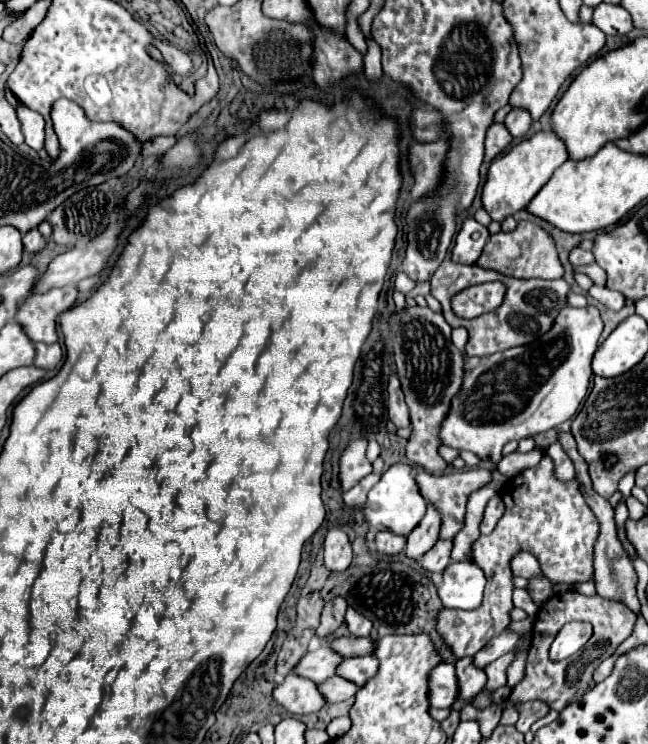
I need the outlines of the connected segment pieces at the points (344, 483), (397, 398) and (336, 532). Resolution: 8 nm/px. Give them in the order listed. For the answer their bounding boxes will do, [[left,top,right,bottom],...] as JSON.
[[339,439,371,491],[387,375,411,429],[325,529,351,571]]

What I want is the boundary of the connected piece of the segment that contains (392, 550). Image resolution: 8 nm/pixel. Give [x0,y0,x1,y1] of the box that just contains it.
[375,531,405,557]

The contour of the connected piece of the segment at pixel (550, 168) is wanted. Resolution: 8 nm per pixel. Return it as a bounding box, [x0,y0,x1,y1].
[481,133,567,221]

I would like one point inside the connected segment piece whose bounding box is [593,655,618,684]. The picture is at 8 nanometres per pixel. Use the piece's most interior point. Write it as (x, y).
(604, 669)

